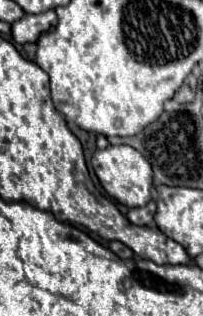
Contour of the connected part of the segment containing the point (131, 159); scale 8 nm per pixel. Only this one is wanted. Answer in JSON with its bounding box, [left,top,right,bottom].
[91,145,153,207]

